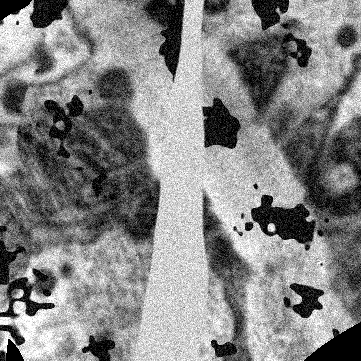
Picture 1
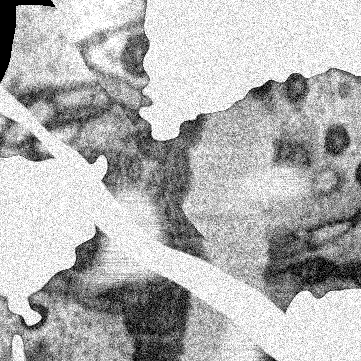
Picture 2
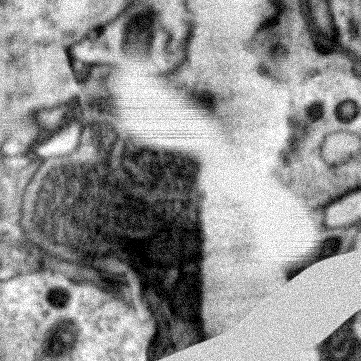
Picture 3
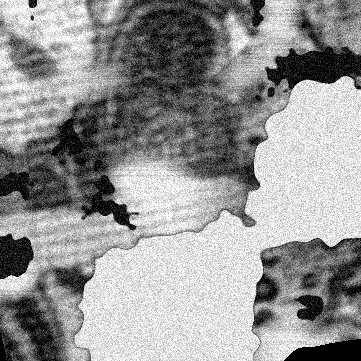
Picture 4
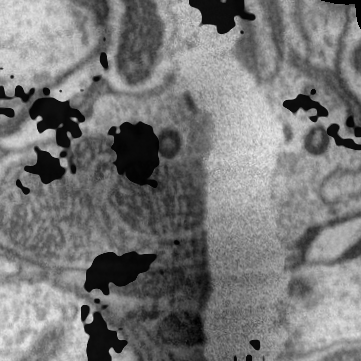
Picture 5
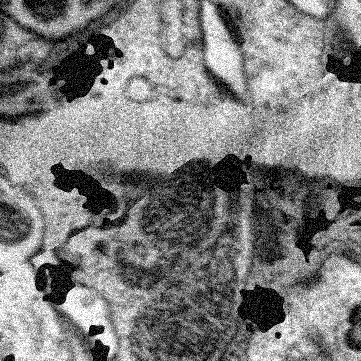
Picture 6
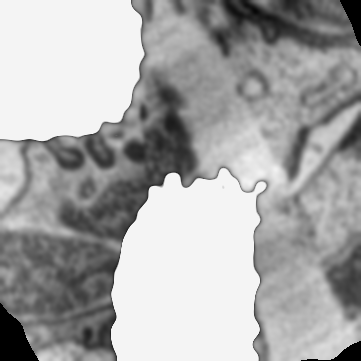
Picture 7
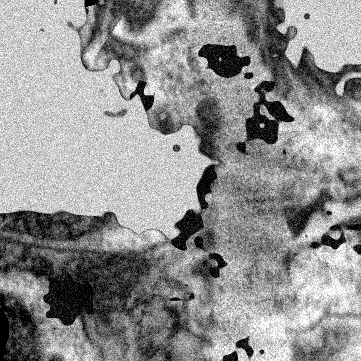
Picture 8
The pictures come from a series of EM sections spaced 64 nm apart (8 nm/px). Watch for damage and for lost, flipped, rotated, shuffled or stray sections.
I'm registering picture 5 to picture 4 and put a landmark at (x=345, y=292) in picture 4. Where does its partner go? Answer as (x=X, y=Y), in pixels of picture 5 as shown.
(x=321, y=57)

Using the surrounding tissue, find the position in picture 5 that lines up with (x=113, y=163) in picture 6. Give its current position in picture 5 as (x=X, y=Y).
(x=209, y=148)

